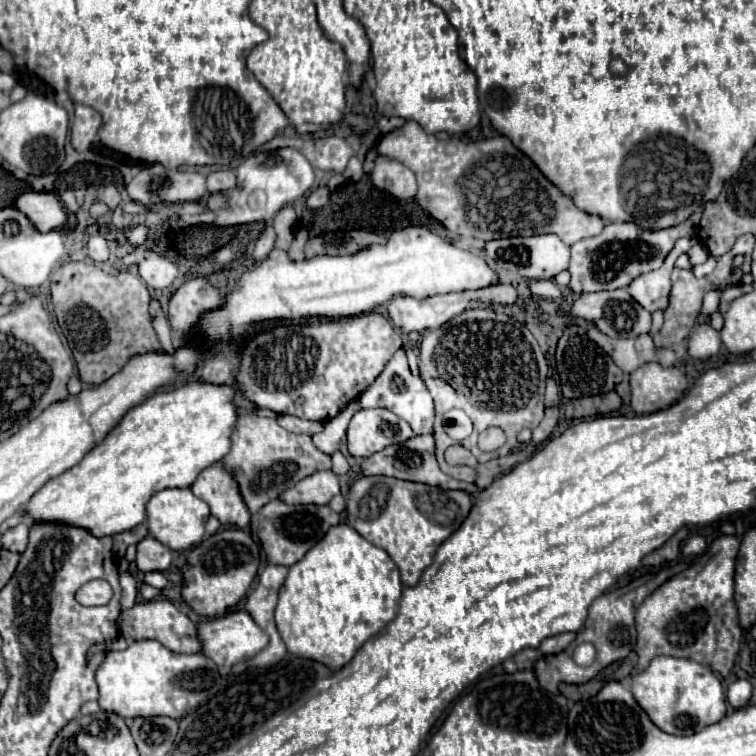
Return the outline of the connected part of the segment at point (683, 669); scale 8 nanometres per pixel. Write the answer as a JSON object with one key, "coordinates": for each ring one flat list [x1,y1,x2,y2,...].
{"coordinates":[[657,656,641,674,633,676,633,696,643,706,651,722,667,734,695,734,711,722,719,722,727,712,725,690,711,668,673,656]]}

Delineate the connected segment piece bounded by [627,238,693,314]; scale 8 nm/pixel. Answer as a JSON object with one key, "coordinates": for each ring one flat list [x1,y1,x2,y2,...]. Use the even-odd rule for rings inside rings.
{"coordinates":[[681,238,673,250,667,254,663,266,659,270,641,274,635,278,629,286,627,292,651,314,655,310,665,310,669,306,669,294,671,294,671,270,675,266,675,260,689,252,693,248,693,238]]}

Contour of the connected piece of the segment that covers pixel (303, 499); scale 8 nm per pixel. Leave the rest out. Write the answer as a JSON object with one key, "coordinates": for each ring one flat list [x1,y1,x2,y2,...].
{"coordinates":[[321,470,303,478,279,498,283,498,287,504,329,504,335,494,339,494,337,476,331,470]]}

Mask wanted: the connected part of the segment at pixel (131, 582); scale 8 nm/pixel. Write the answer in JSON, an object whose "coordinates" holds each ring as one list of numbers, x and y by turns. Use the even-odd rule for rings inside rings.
{"coordinates":[[121,572,119,580,123,588,123,608,131,608,137,600,137,582,129,572]]}

